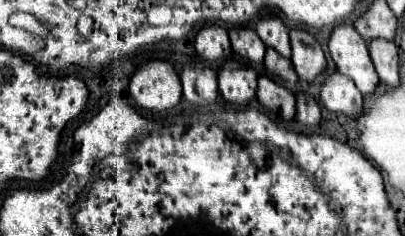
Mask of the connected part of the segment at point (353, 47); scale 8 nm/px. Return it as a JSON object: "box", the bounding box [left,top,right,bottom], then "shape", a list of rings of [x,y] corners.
{"box":[329,23,379,95],"shape":[[[341,23],[333,29],[329,37],[329,53],[337,65],[337,71],[351,77],[363,95],[375,93],[379,85],[377,71],[369,57],[365,39],[355,33],[351,23]]]}

